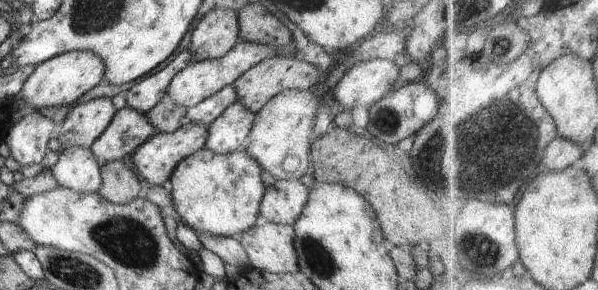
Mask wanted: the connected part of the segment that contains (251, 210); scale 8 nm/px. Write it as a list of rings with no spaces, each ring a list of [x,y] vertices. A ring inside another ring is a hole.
[[[205,148],[197,150],[184,158],[171,174],[171,198],[175,204],[175,210],[183,224],[193,228],[196,233],[203,232],[211,236],[233,236],[236,237],[243,231],[255,226],[260,214],[262,198],[266,193],[266,186],[261,180],[259,162],[247,154],[245,148],[231,153],[215,153]]]

